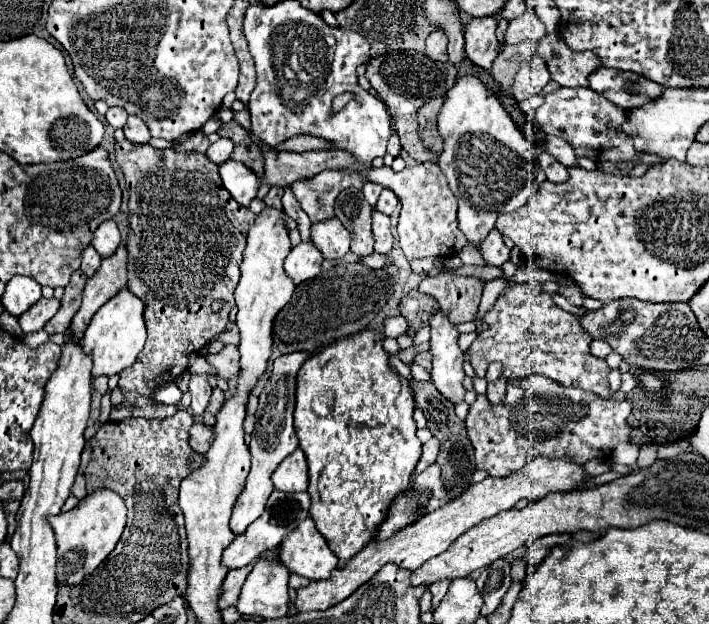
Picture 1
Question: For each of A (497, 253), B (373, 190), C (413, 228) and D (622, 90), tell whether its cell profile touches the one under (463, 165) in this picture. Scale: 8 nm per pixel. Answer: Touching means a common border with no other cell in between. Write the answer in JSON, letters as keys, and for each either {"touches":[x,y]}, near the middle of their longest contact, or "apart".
{"A":{"touches":[486,236]},"B":"apart","C":{"touches":[456,201]},"D":"apart"}

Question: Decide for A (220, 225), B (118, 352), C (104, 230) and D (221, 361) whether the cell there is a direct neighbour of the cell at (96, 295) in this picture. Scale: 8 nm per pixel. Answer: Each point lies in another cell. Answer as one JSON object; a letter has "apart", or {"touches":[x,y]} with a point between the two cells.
{"A":{"touches":[126,265]},"B":{"touches":[97,311]},"C":{"touches":[112,254]},"D":"apart"}

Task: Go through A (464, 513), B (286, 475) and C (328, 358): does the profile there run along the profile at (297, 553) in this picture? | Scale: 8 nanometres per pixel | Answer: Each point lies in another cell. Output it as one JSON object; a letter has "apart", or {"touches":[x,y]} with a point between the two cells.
{"A":{"touches":[324,579]},"B":"apart","C":{"touches":[325,540]}}

